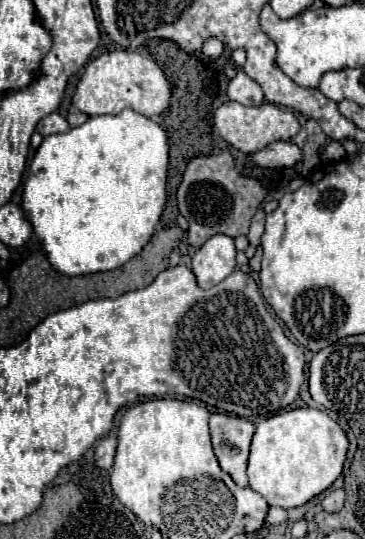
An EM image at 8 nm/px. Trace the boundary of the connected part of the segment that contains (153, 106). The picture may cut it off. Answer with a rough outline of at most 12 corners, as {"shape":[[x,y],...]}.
{"shape":[[152,56],[88,62],[72,104],[88,116],[156,116],[172,88]]}

